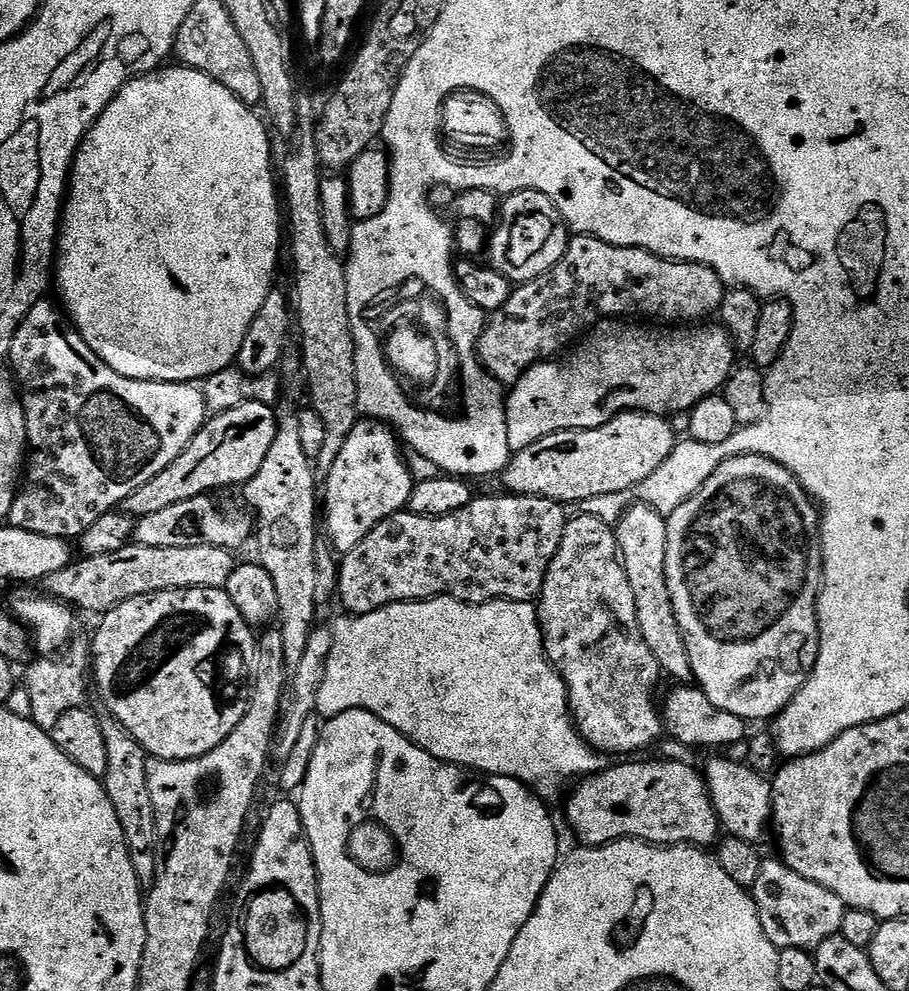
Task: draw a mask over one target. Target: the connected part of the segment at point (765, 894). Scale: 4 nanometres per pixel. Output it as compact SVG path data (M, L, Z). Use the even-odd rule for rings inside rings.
M779 858L763 861L757 881L750 887L750 895L758 906L758 918L762 918L766 938L778 949L814 950L826 938L837 935L844 921L846 905L833 892L818 886L818 882L810 882L810 878L802 878L802 874L790 870Z

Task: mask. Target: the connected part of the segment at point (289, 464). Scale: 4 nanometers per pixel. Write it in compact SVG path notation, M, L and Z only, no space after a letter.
M281 419L276 429L274 446L270 446L270 454L262 461L258 474L250 478L243 485L244 500L253 508L254 513L254 545L260 551L258 563L264 567L267 574L274 580L275 593L278 594L278 631L282 660L289 669L295 670L306 654L310 634L317 627L316 611L318 605L314 594L316 592L316 524L318 528L318 484L316 488L317 469L314 467L313 457L306 454L302 448L302 434L300 433L299 419Z

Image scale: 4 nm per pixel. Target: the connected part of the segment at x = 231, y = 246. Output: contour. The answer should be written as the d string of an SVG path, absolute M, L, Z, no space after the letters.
M175 66L176 68L161 67L155 72L148 72L145 76L137 76L135 80L129 80L124 89L106 106L106 110L94 122L94 126L86 134L86 138L80 144L80 151L76 153L76 160L72 163L72 175L70 177L70 187L66 192L66 203L62 209L62 223L58 237L58 263L54 268L54 276L58 281L60 279L60 296L64 299L62 303L63 311L69 320L76 325L78 331L82 334L84 341L118 374L126 378L135 380L157 380L167 384L186 384L189 382L203 382L212 376L215 372L221 372L223 368L233 367L234 361L239 357L240 347L250 330L250 326L258 318L258 314L264 309L266 298L274 290L272 279L276 276L276 267L280 264L280 234L282 238L282 200L278 195L278 176L272 173L272 144L268 141L269 129L265 121L255 116L253 109L249 105L241 102L236 95L226 86L214 82L206 74L202 74L193 68Z

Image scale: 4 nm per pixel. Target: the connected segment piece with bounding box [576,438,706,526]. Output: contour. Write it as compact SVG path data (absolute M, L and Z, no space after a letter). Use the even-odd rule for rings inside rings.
M691 438L683 439L676 444L670 458L638 487L618 494L600 495L595 500L584 500L576 506L577 513L584 516L597 516L600 520L614 526L636 501L650 505L652 509L658 510L666 518L670 517L678 506L688 501L704 484L706 472L705 469L700 469L704 464L704 452L706 452L706 446L702 442ZM679 464L684 468L676 468ZM656 488L660 491L657 496Z

